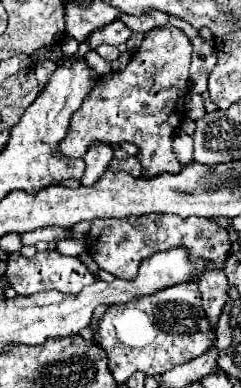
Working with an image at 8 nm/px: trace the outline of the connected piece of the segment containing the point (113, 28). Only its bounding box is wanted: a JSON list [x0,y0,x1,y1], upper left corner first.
[87,20,131,50]

